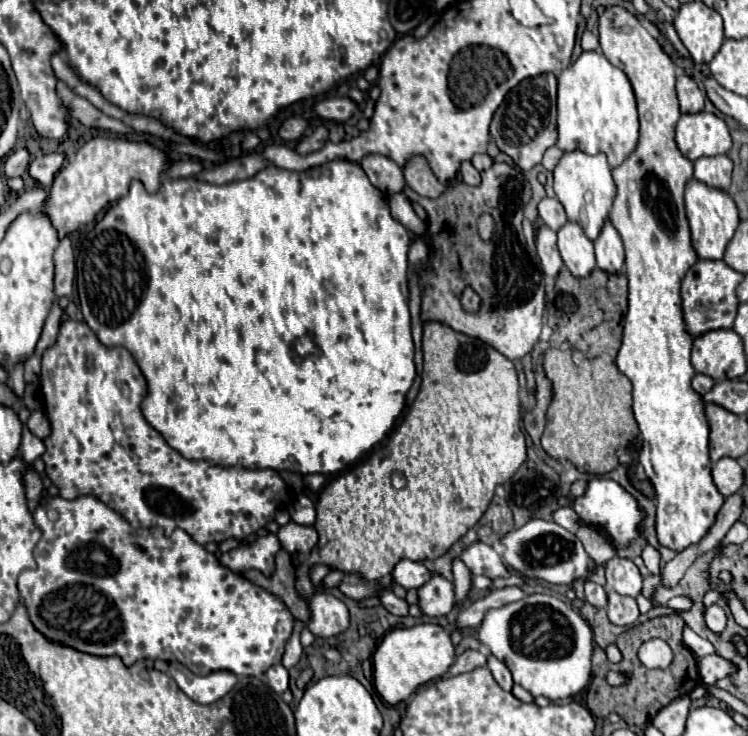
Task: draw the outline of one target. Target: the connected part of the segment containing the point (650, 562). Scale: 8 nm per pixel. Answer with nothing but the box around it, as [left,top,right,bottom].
[641,546,659,574]

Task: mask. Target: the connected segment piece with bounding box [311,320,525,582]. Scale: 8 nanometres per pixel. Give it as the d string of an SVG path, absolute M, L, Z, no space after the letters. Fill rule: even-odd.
M423 322L423 374L421 374L423 382L421 382L421 390L417 394L417 398L413 400L409 412L405 414L401 426L389 436L389 440L385 442L385 446L381 446L377 452L373 452L365 462L341 472L333 482L329 482L319 500L317 500L317 520L315 520L315 530L319 534L319 542L315 544L315 548L311 550L311 558L317 564L327 564L331 570L341 570L349 576L357 576L365 582L379 582L385 576L389 576L395 568L395 564L399 564L399 560L435 560L439 556L443 556L461 536L467 534L469 528L473 528L479 518L485 514L485 510L489 508L493 496L495 496L495 486L497 484L505 484L517 470L519 466L525 462L525 436L521 432L521 400L519 400L519 384L517 384L517 372L511 364L511 360L507 360L503 354L499 354L495 348L487 346L477 338L469 338L461 332L455 332L451 328L447 328L447 324L441 322ZM393 474L403 474L405 478L405 486L401 490L393 488L391 478Z

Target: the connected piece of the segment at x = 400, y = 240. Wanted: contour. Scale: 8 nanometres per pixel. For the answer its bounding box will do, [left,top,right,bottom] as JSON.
[77,159,415,474]

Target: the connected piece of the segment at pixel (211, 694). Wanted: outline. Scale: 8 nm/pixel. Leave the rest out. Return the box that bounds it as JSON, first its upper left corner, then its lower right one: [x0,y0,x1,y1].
[169,662,237,704]

